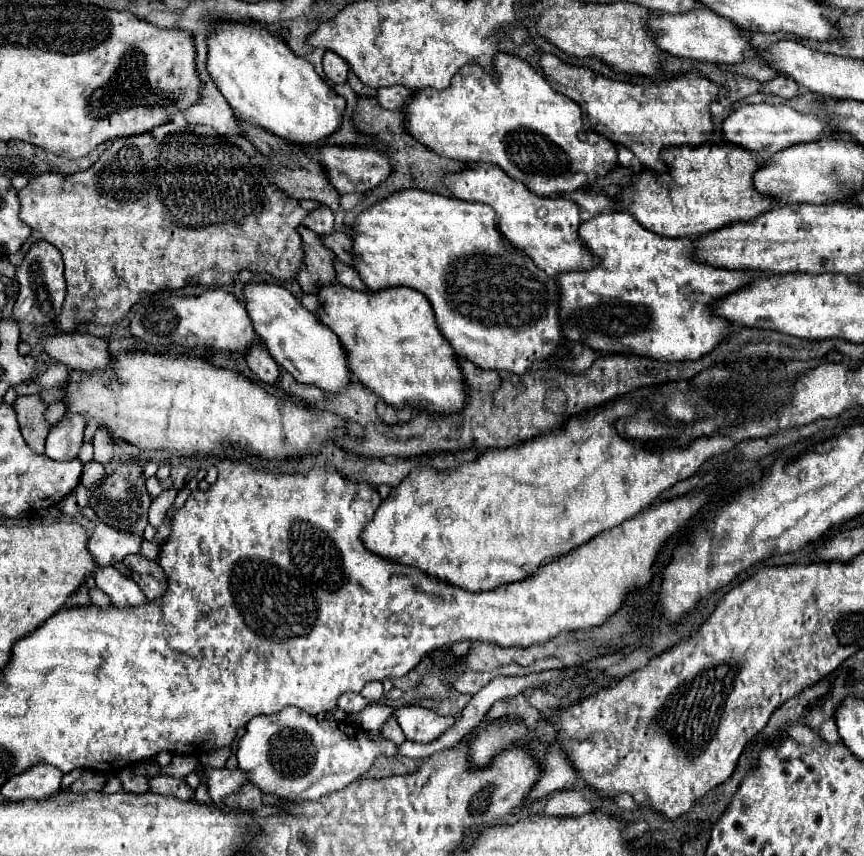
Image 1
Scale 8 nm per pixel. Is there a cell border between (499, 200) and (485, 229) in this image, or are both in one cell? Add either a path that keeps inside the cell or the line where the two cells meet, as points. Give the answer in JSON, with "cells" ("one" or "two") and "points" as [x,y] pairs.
{"cells":"two","points":[[451,195],[457,197],[457,199],[490,205],[495,212],[495,223],[498,224],[501,235],[511,245],[520,249],[531,259]]}

